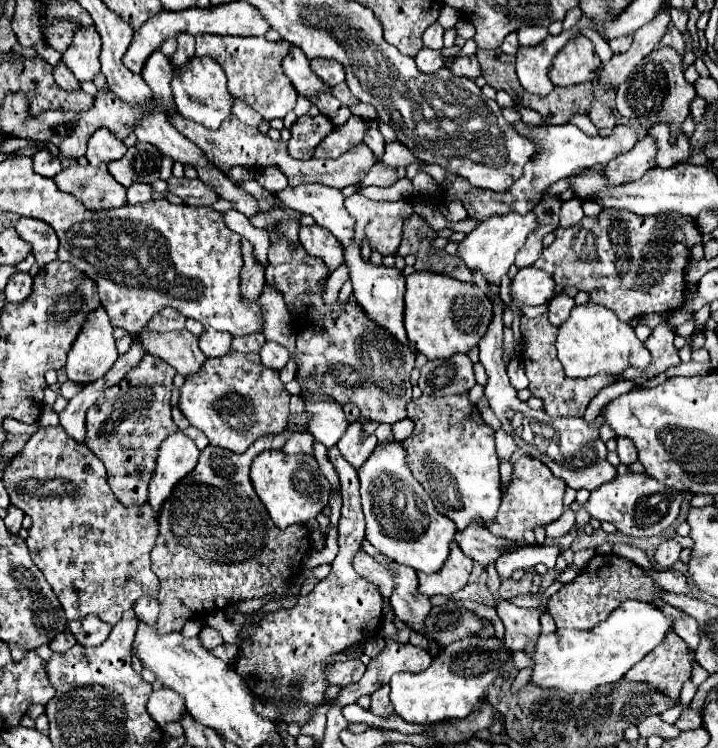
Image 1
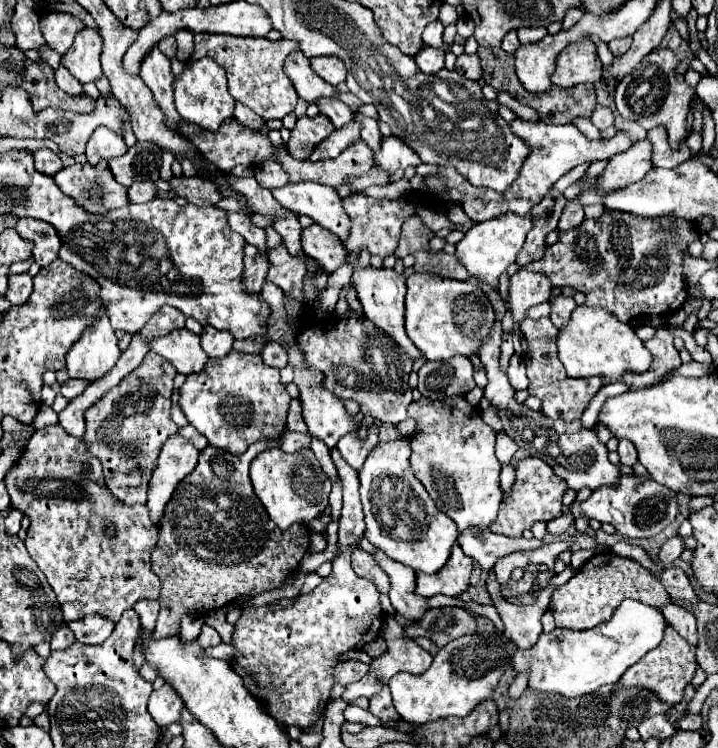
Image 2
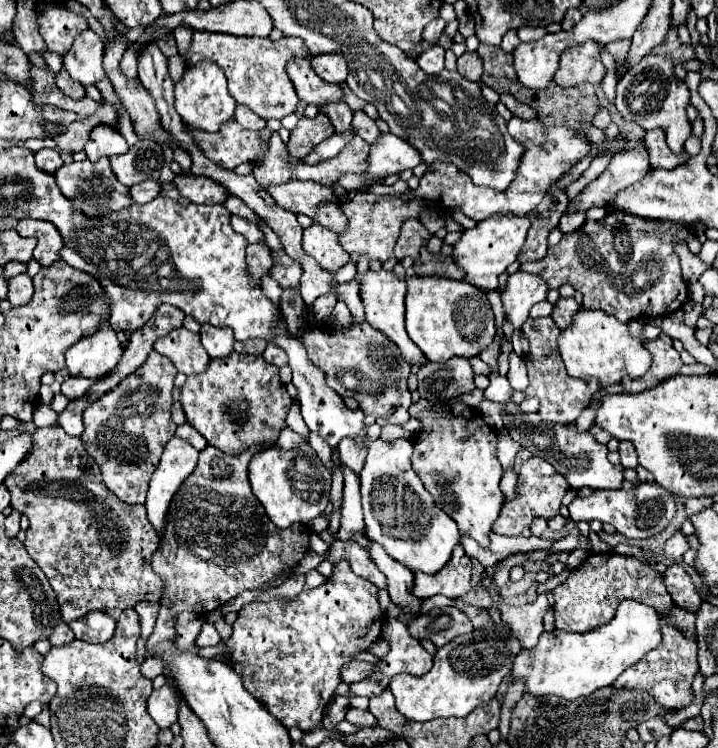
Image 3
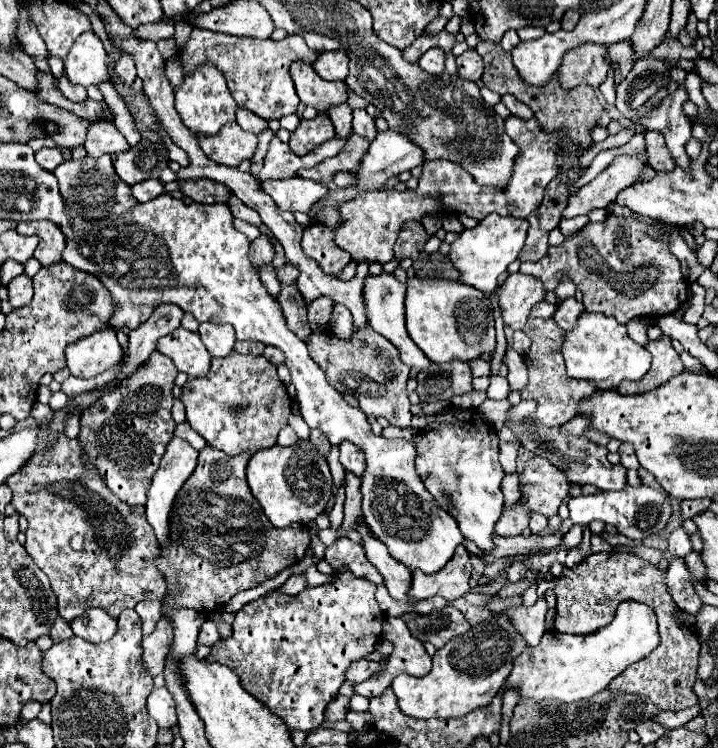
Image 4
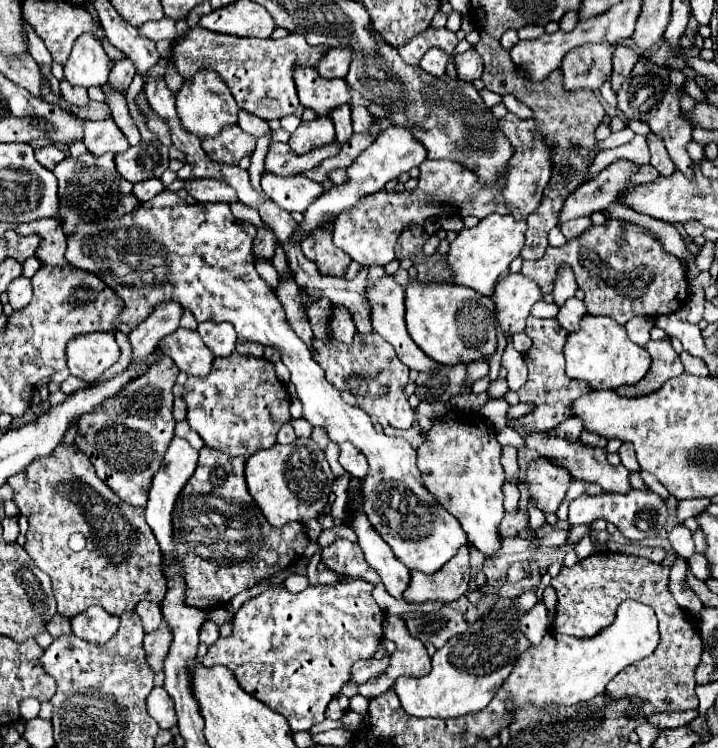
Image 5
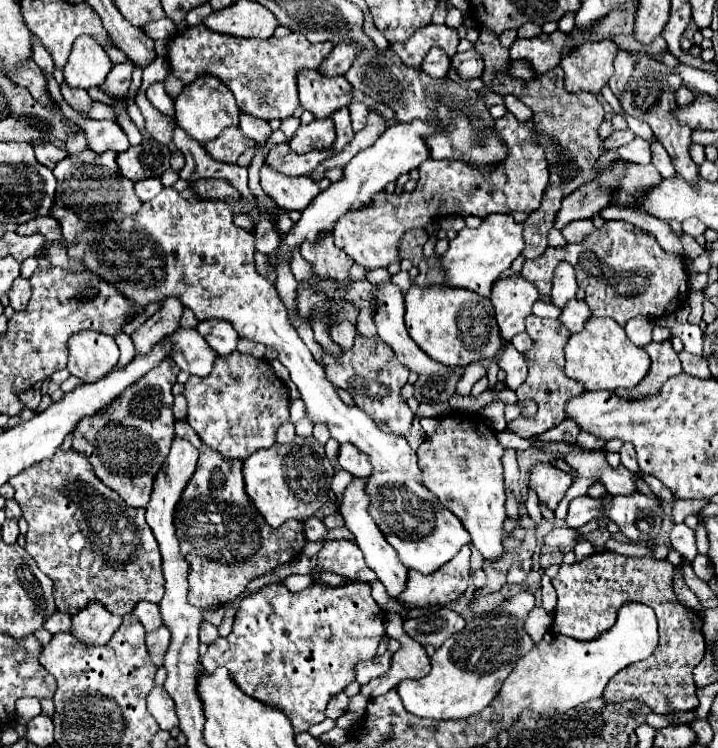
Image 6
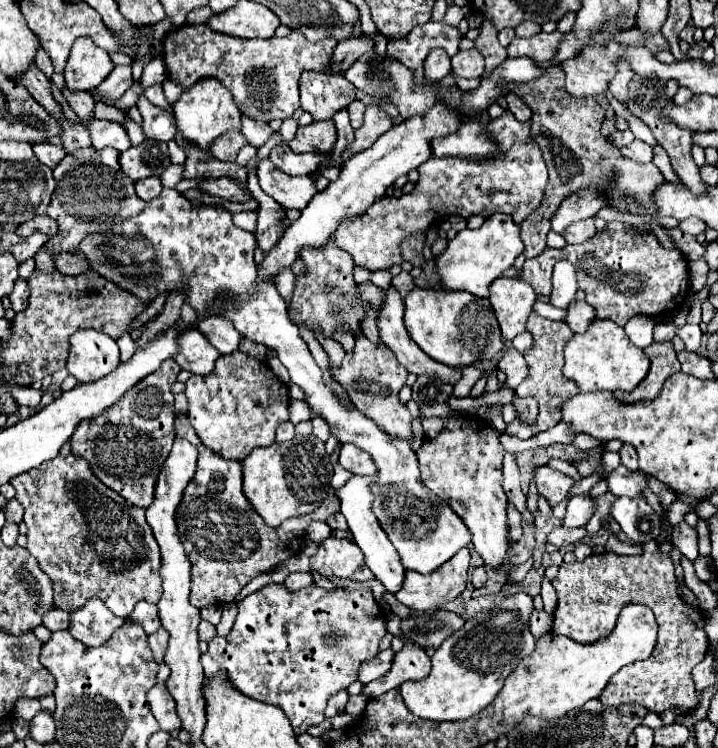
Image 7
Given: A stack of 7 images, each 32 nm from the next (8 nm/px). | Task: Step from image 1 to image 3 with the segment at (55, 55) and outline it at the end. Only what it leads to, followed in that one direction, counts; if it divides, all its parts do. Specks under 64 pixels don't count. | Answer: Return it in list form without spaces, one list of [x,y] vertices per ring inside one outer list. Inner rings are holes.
[[[46,49],[42,56],[44,60],[46,61],[48,67],[54,72],[58,73],[61,68],[63,67],[63,60],[62,57],[58,54],[51,52],[50,50]]]

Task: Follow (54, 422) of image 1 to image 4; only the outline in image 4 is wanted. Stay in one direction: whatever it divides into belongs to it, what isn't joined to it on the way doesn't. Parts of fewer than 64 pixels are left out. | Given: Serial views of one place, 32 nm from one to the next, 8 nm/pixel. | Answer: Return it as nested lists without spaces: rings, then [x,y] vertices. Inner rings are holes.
[[[35,402],[31,410],[31,415],[35,419],[36,424],[40,426],[49,423],[54,413],[49,405]]]

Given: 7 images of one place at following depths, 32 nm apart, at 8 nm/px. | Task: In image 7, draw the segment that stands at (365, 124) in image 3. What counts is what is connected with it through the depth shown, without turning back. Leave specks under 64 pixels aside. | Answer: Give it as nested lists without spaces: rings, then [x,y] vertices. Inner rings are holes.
[[[354,100],[346,110],[350,112],[350,120],[352,120],[352,128],[354,130],[358,130],[360,126],[362,126],[362,122],[364,122],[364,104],[362,102],[358,102],[358,100]]]

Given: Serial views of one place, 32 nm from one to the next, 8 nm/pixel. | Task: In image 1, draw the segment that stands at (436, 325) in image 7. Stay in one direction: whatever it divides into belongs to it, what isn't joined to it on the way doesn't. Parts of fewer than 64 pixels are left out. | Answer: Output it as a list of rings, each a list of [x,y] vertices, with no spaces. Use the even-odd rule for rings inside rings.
[[[412,272],[406,278],[404,328],[414,350],[434,358],[450,358],[458,352],[468,354],[486,334],[492,320],[492,302],[474,282],[458,282],[444,274]]]

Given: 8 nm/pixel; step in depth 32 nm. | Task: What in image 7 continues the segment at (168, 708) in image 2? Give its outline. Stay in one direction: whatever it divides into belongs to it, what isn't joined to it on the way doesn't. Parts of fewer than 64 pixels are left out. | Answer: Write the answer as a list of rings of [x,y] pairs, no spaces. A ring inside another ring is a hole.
[[[156,684],[148,692],[148,706],[150,706],[150,712],[154,714],[154,718],[158,720],[160,728],[164,732],[172,732],[172,730],[180,728],[180,718],[176,714],[176,704],[174,704],[174,700],[168,694],[164,684]]]

